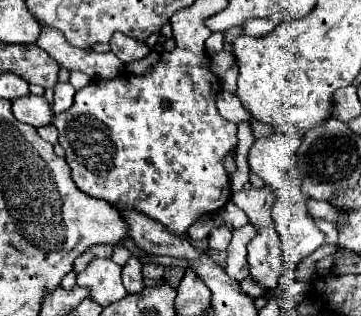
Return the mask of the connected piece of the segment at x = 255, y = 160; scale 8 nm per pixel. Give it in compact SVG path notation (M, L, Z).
M273 133L269 137L261 137L253 143L253 147L247 153L249 171L259 175L265 185L271 187L275 193L275 205L271 207L271 217L277 225L277 233L281 239L281 255L287 269L293 269L299 265L301 259L311 255L315 249L319 249L325 243L325 235L317 229L313 217L307 211L309 197L301 193L301 175L297 165L297 147L301 145L301 139L289 133Z

